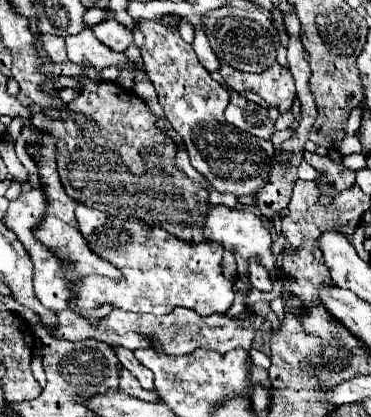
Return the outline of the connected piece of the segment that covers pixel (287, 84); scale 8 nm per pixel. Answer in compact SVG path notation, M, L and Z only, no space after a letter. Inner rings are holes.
M223 64L221 70L219 70L219 74L227 82L227 86L231 86L235 92L253 90L259 96L263 96L265 102L269 106L277 108L281 114L287 112L287 110L291 110L291 106L293 106L293 100L295 100L293 76L291 76L289 70L281 68L279 64L271 66L263 74L239 72L239 70L233 70L231 66Z

